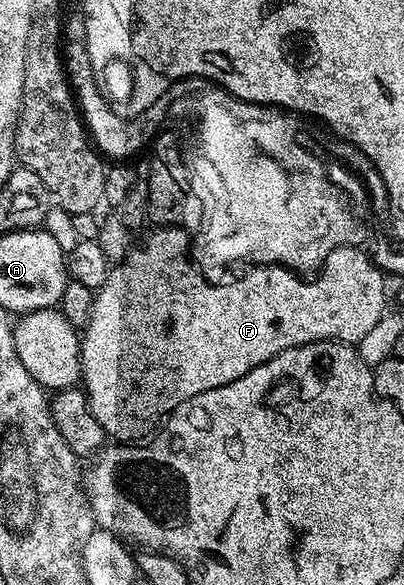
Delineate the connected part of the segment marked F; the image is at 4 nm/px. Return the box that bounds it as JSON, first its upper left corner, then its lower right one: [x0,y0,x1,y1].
[81,225,385,441]

